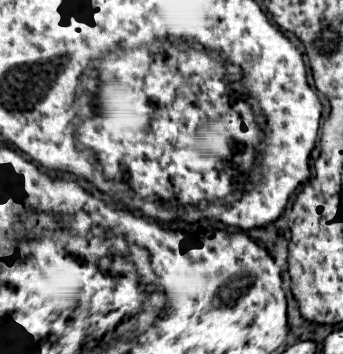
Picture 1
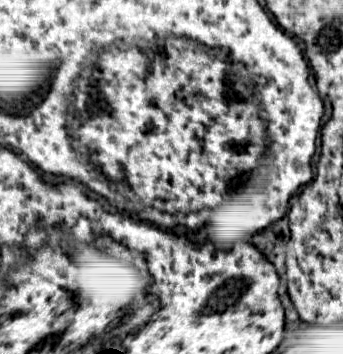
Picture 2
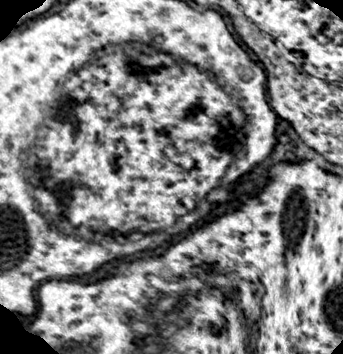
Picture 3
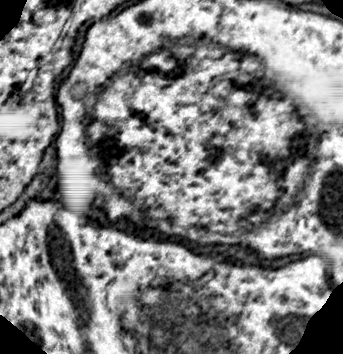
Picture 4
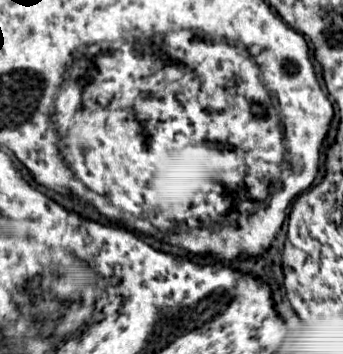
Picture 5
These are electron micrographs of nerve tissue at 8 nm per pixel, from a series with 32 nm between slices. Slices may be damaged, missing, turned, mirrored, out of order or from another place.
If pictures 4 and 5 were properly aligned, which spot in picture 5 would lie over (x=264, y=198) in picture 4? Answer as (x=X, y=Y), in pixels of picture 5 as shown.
(x=79, y=134)

